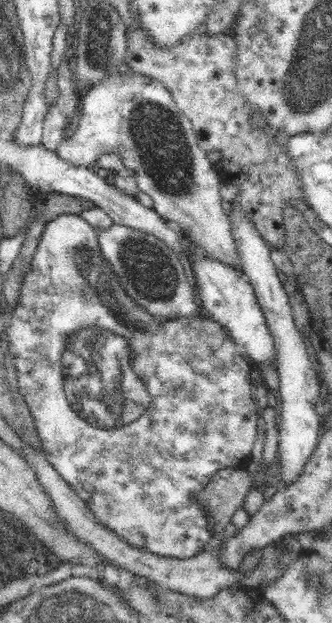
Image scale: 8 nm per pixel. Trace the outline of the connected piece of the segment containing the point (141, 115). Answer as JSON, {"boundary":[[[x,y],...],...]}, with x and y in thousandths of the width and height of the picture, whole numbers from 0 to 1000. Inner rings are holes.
{"boundary":[[[392,111],[313,124],[301,133],[289,133],[244,154],[241,186],[232,189],[223,215],[187,225],[166,244],[175,252],[226,266],[259,268],[283,265],[301,249],[349,244],[377,266],[407,278],[398,287],[410,289],[419,307],[452,313],[461,334],[488,350],[542,366],[551,377],[575,384],[587,396],[611,400],[633,416],[684,422],[717,435],[732,432],[693,368],[693,353],[663,327],[660,279],[627,257],[623,244],[602,239],[572,191],[539,181],[518,151],[482,128]]]}

